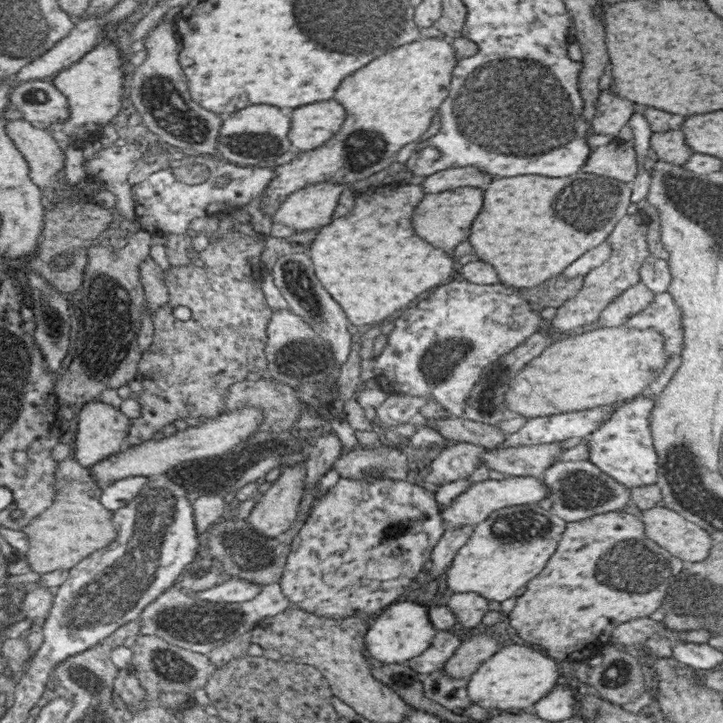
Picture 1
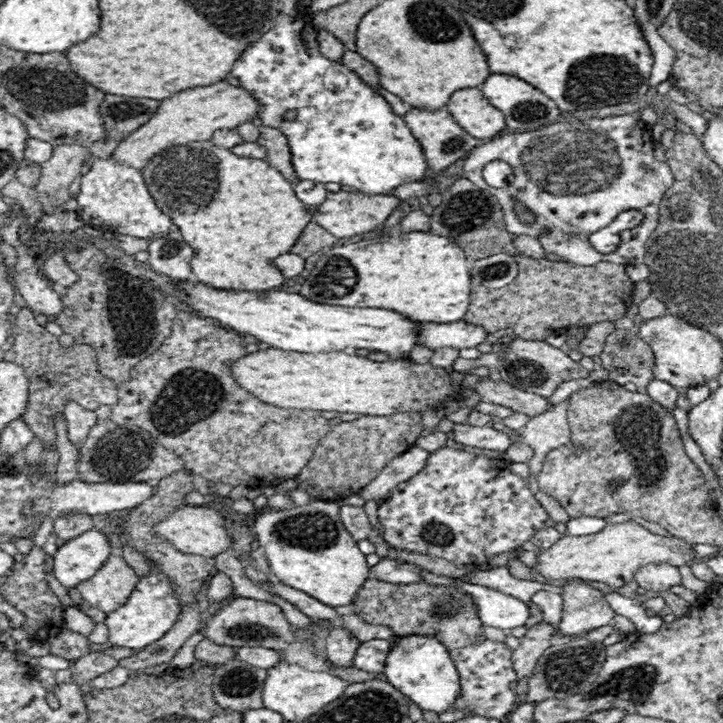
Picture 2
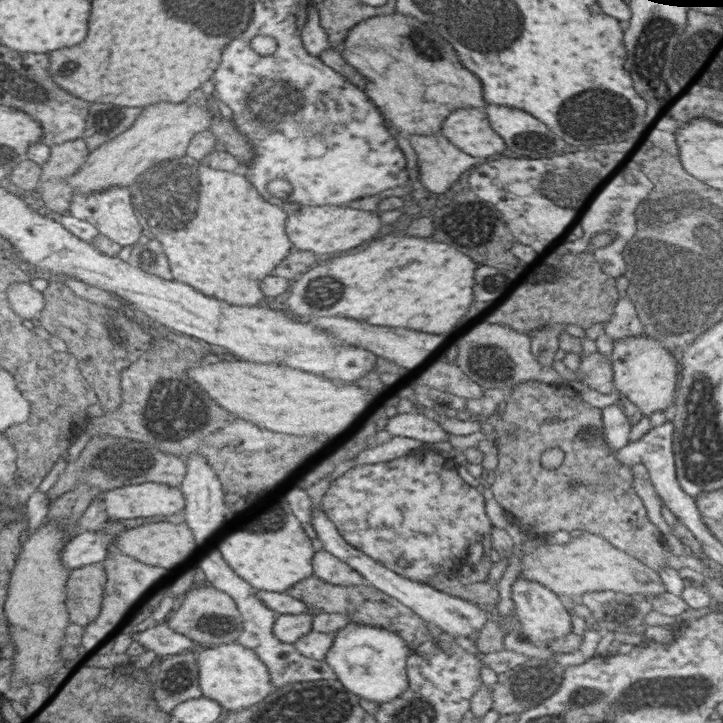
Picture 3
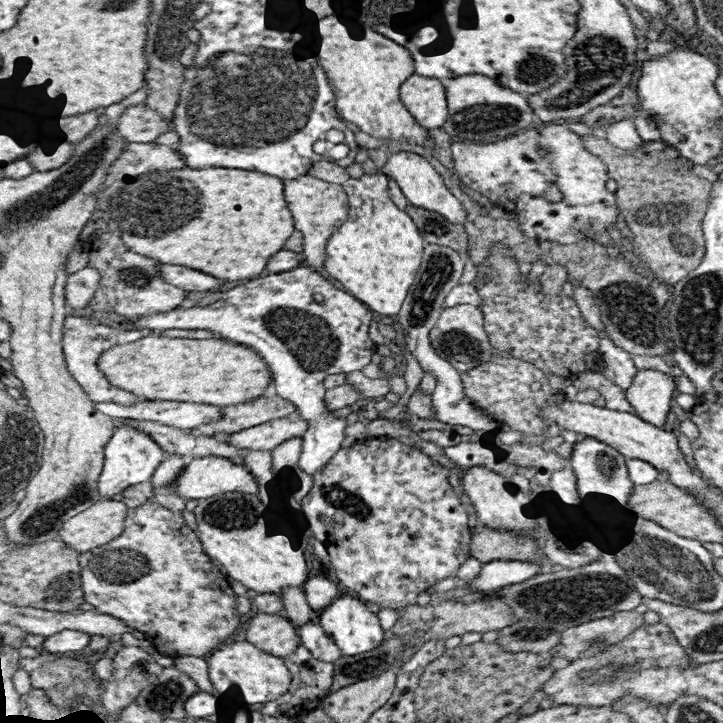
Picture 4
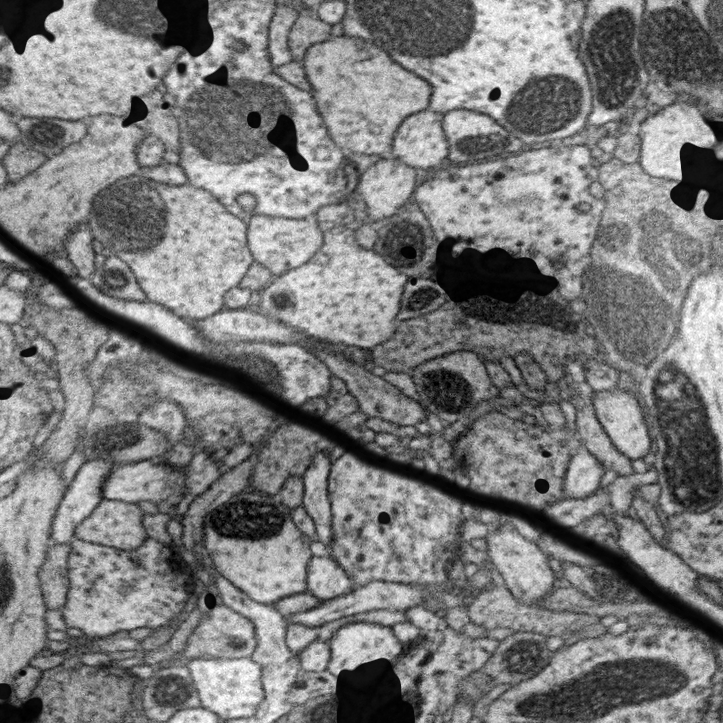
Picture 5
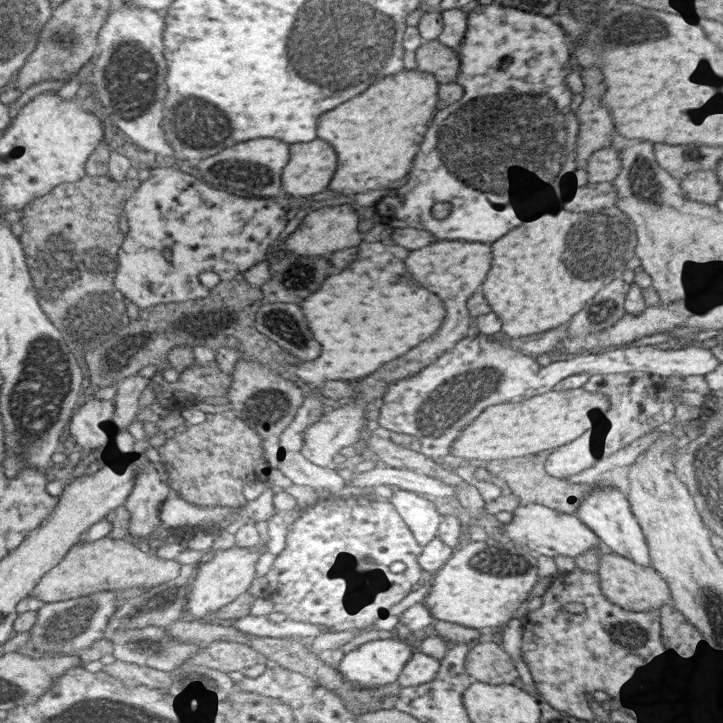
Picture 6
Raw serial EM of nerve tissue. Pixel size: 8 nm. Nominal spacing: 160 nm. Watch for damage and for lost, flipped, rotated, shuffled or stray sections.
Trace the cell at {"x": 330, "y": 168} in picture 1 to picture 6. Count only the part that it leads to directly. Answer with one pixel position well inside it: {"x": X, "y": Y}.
{"x": 378, "y": 135}

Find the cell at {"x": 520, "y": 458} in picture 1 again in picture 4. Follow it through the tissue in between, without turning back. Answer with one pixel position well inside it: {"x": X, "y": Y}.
{"x": 267, "y": 436}

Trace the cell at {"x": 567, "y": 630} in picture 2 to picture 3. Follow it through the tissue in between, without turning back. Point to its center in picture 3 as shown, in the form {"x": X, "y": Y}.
{"x": 542, "y": 614}

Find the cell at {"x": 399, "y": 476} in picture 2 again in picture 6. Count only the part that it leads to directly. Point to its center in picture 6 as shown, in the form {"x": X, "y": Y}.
{"x": 304, "y": 473}

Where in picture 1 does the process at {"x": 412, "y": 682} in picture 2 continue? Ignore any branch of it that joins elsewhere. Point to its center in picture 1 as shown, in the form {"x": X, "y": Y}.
{"x": 401, "y": 632}

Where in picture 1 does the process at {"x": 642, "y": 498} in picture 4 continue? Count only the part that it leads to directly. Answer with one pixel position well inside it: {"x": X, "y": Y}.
{"x": 77, "y": 524}

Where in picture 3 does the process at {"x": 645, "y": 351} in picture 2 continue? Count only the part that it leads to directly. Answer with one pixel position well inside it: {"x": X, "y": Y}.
{"x": 592, "y": 370}

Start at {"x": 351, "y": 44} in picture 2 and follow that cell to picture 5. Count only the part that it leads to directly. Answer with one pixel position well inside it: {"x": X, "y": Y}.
{"x": 308, "y": 29}

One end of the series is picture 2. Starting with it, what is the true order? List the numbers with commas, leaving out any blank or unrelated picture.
2, 3, 5, 6, 4, 1

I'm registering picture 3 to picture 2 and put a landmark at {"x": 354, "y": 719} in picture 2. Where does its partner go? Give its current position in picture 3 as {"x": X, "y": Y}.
{"x": 301, "y": 714}

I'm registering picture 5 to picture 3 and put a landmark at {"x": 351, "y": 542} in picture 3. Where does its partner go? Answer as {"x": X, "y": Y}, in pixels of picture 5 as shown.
{"x": 352, "y": 542}

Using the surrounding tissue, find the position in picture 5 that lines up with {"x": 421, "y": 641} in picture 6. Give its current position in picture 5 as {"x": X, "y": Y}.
{"x": 310, "y": 618}

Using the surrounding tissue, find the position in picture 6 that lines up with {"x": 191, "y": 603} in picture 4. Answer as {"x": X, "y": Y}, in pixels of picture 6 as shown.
{"x": 556, "y": 653}

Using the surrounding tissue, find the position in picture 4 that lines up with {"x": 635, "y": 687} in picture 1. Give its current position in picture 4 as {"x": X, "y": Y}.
{"x": 112, "y": 675}

